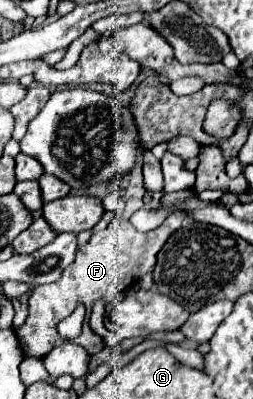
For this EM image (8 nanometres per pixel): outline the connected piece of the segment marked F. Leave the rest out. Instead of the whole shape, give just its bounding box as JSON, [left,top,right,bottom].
[19,211,188,359]

